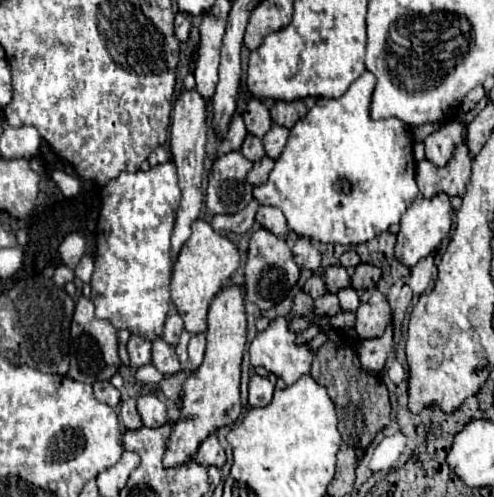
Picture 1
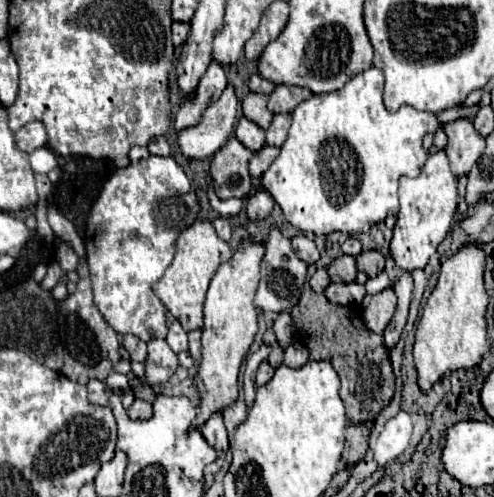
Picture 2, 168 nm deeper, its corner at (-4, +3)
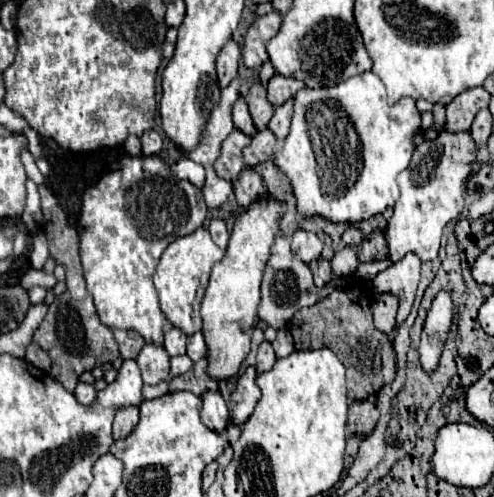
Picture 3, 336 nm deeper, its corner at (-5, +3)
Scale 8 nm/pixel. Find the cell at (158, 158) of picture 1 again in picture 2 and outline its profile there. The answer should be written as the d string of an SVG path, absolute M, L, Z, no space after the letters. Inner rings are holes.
M154 137L148 143L148 151L154 153L154 155L164 155L166 157L166 155L170 155L170 145L164 137Z

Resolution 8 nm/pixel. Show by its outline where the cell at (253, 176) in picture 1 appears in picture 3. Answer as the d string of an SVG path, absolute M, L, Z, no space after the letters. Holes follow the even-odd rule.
M269 129L259 131L253 137L251 145L243 149L243 159L245 159L247 167L257 167L257 165L265 163L267 159L271 159L271 155L275 153L275 147L277 147L275 135Z

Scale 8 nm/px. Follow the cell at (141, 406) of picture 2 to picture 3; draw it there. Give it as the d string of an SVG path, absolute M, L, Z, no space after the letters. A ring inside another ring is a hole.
M129 405L129 407L119 409L115 415L115 423L113 423L113 437L115 439L127 437L135 429L137 421L139 421L139 407L137 405Z

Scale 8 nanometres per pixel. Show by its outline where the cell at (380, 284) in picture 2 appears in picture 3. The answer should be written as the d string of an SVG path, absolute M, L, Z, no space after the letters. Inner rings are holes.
M443 129L437 139L417 145L411 165L397 177L401 197L395 203L395 213L385 231L391 263L397 263L407 253L419 255L421 261L437 259L443 227L451 219L457 219L463 209L463 185L475 161L475 153L477 147L471 143L469 131L447 133Z

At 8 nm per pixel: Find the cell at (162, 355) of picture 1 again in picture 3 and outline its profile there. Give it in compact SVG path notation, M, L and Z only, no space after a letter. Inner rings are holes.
M147 343L139 353L139 369L143 375L143 383L157 385L161 381L171 379L171 357L165 347Z

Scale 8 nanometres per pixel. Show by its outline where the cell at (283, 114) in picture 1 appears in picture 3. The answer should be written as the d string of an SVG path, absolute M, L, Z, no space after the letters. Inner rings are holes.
M275 75L269 85L267 85L267 99L271 105L279 107L283 105L285 101L289 101L291 97L295 97L295 93L299 89L303 89L305 83L299 83L297 79L291 79L291 77L281 77L281 75Z

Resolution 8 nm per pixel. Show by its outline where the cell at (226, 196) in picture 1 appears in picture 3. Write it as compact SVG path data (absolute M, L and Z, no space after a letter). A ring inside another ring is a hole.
M235 129L221 147L221 155L215 161L215 173L223 179L227 179L229 183L235 183L239 173L247 169L247 165L243 163L243 155L241 151L251 143L251 137L243 135L239 129Z

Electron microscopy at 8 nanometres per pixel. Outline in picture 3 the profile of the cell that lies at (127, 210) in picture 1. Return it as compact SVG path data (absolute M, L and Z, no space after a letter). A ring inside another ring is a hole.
M159 155L133 159L123 157L121 161L111 165L109 173L105 173L99 183L85 191L77 225L81 239L81 263L87 289L95 299L95 309L103 325L107 325L109 329L131 329L137 331L147 343L163 345L163 311L159 307L153 275L167 245L199 229L205 217L207 205L201 189L189 181L177 179L177 175Z

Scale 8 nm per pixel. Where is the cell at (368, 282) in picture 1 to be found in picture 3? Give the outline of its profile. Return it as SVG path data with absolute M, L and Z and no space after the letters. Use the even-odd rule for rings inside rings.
M375 231L369 237L365 237L363 243L357 247L357 257L361 263L387 259L387 241L385 241L383 233Z

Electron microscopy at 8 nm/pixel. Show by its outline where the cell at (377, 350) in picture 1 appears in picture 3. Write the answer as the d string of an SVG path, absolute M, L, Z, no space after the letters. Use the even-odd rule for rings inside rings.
M405 255L399 263L389 265L373 279L375 291L389 291L399 299L397 325L401 325L411 313L417 283L419 283L419 267L421 267L421 261L417 255Z

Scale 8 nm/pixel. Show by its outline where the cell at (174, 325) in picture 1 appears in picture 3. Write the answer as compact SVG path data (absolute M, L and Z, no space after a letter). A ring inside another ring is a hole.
M173 327L171 331L165 333L165 349L169 355L185 355L185 341L187 335L183 331L179 331L177 327Z

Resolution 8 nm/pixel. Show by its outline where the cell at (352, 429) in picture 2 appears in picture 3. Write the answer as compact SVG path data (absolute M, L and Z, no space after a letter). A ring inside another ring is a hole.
M363 401L363 403L353 403L349 407L349 433L357 437L369 437L373 433L373 427L379 419L379 411L373 401Z

